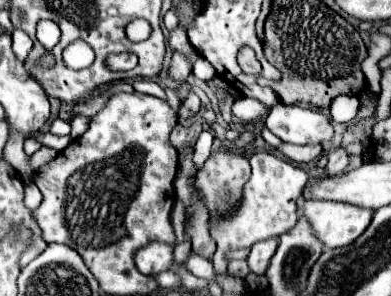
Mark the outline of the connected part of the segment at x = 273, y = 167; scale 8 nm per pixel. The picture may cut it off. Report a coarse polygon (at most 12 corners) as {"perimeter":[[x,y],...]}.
{"perimeter":[[269,151],[231,217],[211,223],[215,273],[225,251],[281,237],[297,223],[309,175]]}

